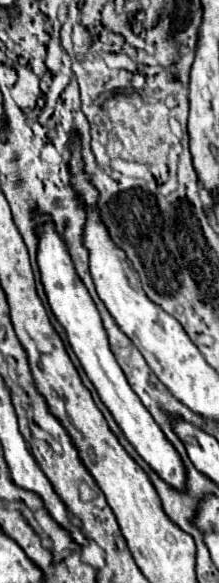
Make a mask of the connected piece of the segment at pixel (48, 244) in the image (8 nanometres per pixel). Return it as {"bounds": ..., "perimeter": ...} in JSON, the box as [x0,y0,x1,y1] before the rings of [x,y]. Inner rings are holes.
{"bounds":[37,224,187,492],"perimeter":[[[51,224],[39,226],[37,264],[39,264],[39,270],[41,270],[41,282],[43,282],[47,298],[49,298],[49,306],[51,306],[55,318],[59,320],[59,324],[65,328],[69,344],[73,348],[75,356],[79,358],[87,378],[93,382],[101,402],[109,408],[115,422],[123,430],[125,438],[133,444],[137,454],[159,474],[159,478],[165,480],[171,488],[175,488],[179,492],[185,492],[187,490],[187,470],[183,466],[183,460],[181,460],[179,452],[173,448],[173,444],[165,438],[163,430],[157,426],[153,416],[141,404],[139,396],[135,396],[135,392],[131,390],[123,370],[119,368],[113,352],[109,350],[107,334],[103,330],[97,306],[91,300],[87,288],[83,288],[79,276],[75,276],[75,268],[71,264],[65,242],[55,232],[55,228],[51,228]]]}

